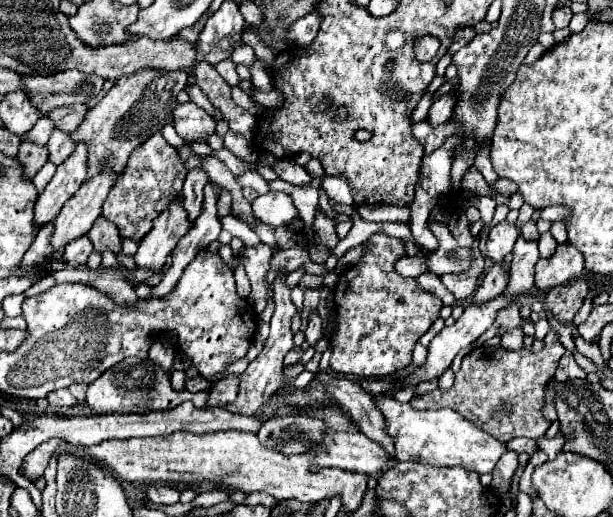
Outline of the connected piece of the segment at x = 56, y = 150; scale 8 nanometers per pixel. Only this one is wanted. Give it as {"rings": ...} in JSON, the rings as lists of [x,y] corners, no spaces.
{"rings":[[[56,129],[56,131],[52,133],[50,141],[48,141],[48,151],[50,151],[50,157],[48,157],[48,159],[50,159],[52,163],[60,165],[60,163],[74,151],[74,147],[76,147],[76,143],[74,143],[72,135],[70,135],[68,131]]]}

